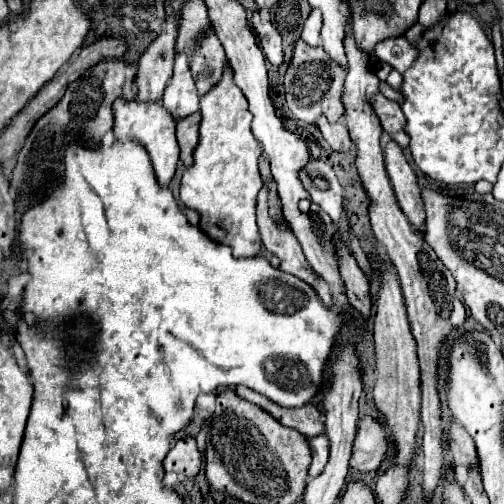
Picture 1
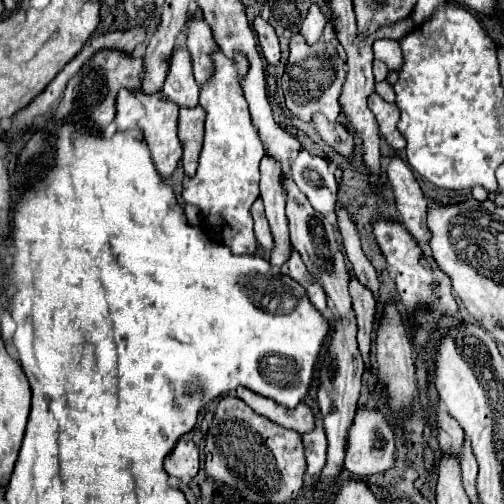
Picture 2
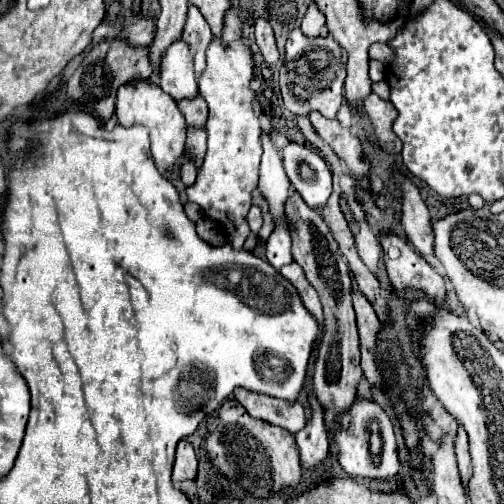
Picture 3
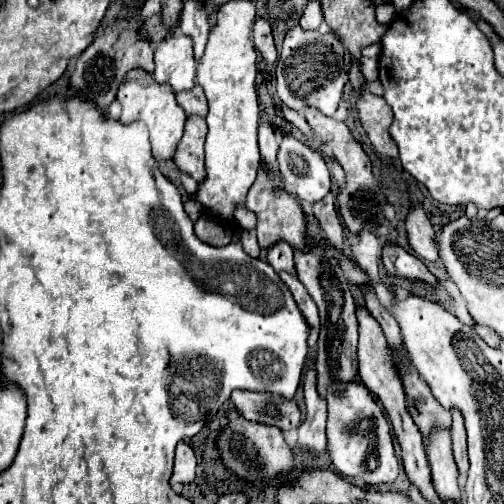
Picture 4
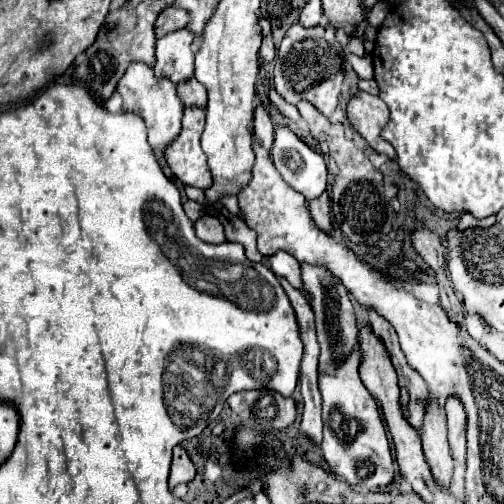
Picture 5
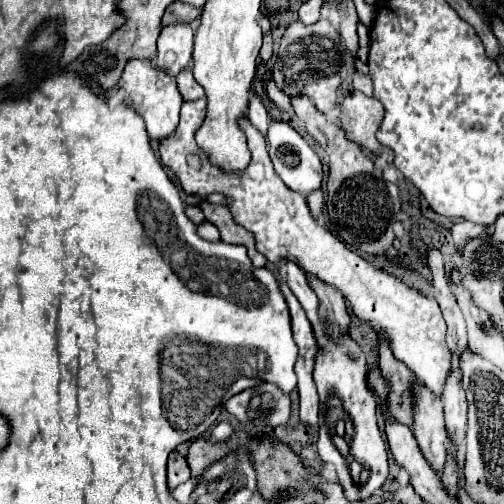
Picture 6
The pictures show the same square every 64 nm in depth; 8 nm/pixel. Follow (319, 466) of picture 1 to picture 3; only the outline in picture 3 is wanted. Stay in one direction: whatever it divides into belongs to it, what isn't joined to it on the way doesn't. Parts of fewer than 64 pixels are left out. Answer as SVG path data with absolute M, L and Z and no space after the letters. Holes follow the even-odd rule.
M308 394L308 402L312 408L312 418L306 422L304 430L296 434L296 444L300 450L302 464L306 464L308 468L316 468L328 456L330 442L328 442L328 430L324 424L324 408L320 406L314 394Z

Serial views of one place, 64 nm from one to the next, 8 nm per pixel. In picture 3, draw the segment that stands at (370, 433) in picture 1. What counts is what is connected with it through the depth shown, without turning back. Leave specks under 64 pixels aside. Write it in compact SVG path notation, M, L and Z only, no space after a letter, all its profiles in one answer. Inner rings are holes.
M356 394L354 404L344 414L338 414L336 422L342 422L342 428L334 434L334 442L336 442L336 450L338 450L338 464L342 466L342 470L346 474L350 474L352 478L374 478L374 480L388 480L398 474L400 462L398 462L398 454L396 454L394 428L392 428L390 418L378 404ZM370 422L376 422L380 428L380 438L382 438L380 464L374 464L372 456L370 456L370 442L368 442L370 440L370 432L368 432Z

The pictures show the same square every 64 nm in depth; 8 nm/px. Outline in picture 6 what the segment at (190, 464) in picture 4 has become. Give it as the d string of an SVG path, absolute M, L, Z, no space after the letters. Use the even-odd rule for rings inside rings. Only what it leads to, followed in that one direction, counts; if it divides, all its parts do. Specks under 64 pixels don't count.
M172 452L168 456L168 488L174 490L178 484L190 480L190 468L184 460L184 456L180 456L178 452Z

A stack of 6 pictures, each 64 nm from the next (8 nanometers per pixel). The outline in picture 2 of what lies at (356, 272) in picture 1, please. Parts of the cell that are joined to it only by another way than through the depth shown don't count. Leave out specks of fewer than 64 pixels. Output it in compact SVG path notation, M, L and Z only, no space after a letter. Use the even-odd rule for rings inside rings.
M356 278L350 280L350 296L352 296L354 312L358 316L358 346L366 368L370 368L370 346L372 346L370 334L374 328L376 302L374 302L374 296L368 294L368 290Z

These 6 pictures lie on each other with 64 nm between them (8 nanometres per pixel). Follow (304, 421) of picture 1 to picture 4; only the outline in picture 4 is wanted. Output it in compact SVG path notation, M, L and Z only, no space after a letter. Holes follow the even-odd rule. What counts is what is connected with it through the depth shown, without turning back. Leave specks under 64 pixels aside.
M234 390L230 400L240 412L240 416L244 416L246 420L276 426L282 432L300 426L300 410L296 402L286 400L278 394Z

